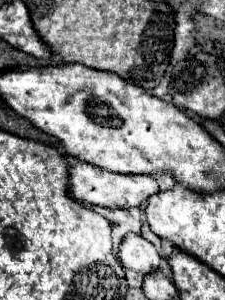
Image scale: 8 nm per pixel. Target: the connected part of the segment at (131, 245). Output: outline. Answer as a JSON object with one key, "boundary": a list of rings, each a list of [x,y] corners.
{"boundary":[[[128,234],[122,240],[122,246],[118,250],[118,258],[124,268],[134,270],[142,276],[152,274],[154,270],[158,270],[162,266],[162,258],[156,252],[154,244],[150,244],[140,234]]]}

